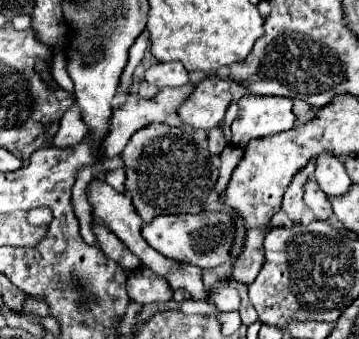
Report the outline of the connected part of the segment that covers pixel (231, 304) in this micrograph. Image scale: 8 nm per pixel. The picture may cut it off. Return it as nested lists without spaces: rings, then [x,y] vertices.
[[[228,281],[226,285],[222,283],[220,289],[214,291],[214,295],[216,297],[208,295],[208,299],[214,301],[214,305],[216,305],[218,311],[238,311],[238,307],[240,307],[240,295],[234,289],[234,283],[232,281]]]

